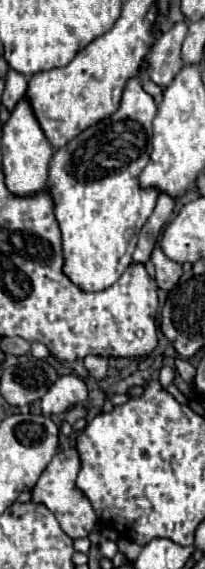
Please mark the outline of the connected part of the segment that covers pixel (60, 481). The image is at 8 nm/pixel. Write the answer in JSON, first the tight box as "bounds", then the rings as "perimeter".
{"bounds":[33,448,97,540],"perimeter":[[[77,448],[61,450],[49,462],[49,466],[45,468],[45,472],[41,474],[39,482],[33,488],[33,502],[45,504],[55,514],[55,518],[61,524],[63,532],[67,536],[71,536],[73,540],[75,538],[85,538],[93,530],[93,526],[97,522],[97,514],[95,514],[93,506],[91,506],[89,498],[75,486],[75,480],[77,480],[79,470],[81,470],[81,458],[79,458]]]}

